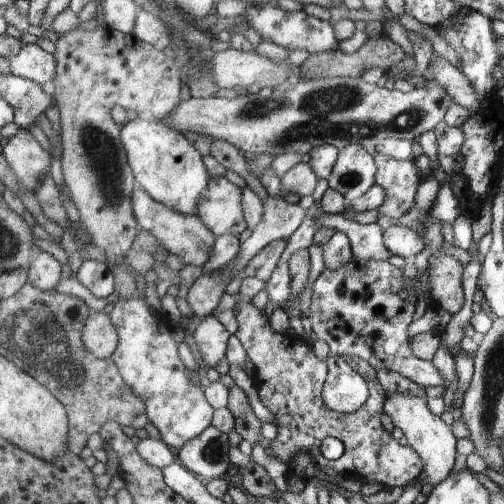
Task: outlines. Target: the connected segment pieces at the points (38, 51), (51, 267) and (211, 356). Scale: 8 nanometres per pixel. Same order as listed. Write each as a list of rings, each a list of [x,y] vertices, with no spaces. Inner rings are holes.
[[[34,44],[23,45],[22,52],[9,60],[11,70],[19,77],[30,79],[40,86],[56,78],[55,56]]]
[[[38,250],[27,270],[27,282],[44,291],[54,291],[60,284],[62,265],[51,254]]]
[[[212,314],[201,320],[191,335],[204,362],[209,368],[216,368],[228,350],[228,338],[231,336],[228,330]]]

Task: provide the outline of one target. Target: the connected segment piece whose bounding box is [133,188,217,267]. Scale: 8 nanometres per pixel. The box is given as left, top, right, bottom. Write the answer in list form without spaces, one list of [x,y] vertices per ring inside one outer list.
[[[142,188],[134,192],[133,207],[142,228],[152,236],[155,236],[170,254],[176,254],[185,266],[190,264],[190,266],[203,267],[207,263],[212,254],[217,234],[201,220],[201,217],[186,215],[170,209],[155,201]]]

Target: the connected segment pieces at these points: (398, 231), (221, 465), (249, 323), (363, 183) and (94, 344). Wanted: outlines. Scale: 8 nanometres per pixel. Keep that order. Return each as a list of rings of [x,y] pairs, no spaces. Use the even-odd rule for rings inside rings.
[[[398,225],[388,227],[383,232],[383,239],[386,248],[388,248],[392,255],[397,254],[409,260],[413,259],[426,247],[421,233]]]
[[[210,425],[184,447],[176,451],[178,460],[190,472],[202,478],[227,476],[232,464],[229,459],[229,438]]]
[[[240,297],[237,303],[233,304],[233,313],[238,323],[238,329],[235,335],[242,343],[247,352],[247,357],[254,364],[252,379],[256,385],[260,400],[266,405],[266,408],[276,417],[276,426],[296,426],[304,428],[306,436],[309,436],[311,457],[315,463],[323,470],[326,476],[334,477],[340,474],[342,477],[355,479],[358,483],[379,482],[385,488],[395,486],[405,486],[408,482],[414,481],[422,474],[423,463],[421,458],[408,445],[401,444],[388,431],[383,429],[380,423],[380,416],[383,414],[383,401],[387,393],[382,389],[380,381],[370,384],[370,404],[364,404],[356,414],[339,413],[330,410],[322,400],[321,394],[327,377],[327,362],[314,355],[310,343],[304,338],[292,334],[278,334],[271,329],[269,318],[264,309],[256,308],[250,300]],[[327,436],[338,438],[344,445],[343,455],[337,461],[331,461],[320,453],[320,444]]]
[[[351,144],[339,151],[328,176],[328,186],[346,200],[358,200],[376,184],[377,165],[373,153],[359,144]]]
[[[92,313],[81,332],[84,343],[94,356],[110,359],[120,345],[120,335],[112,318],[106,313]]]

